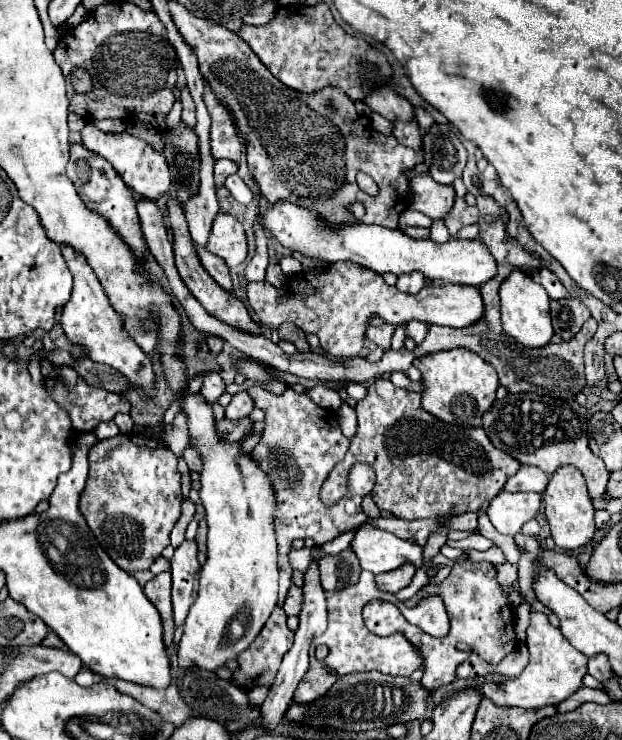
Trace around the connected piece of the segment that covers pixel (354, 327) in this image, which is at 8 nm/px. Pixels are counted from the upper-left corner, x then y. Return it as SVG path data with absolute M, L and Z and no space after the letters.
M329 264L327 268L301 270L287 278L287 288L283 290L277 290L269 282L249 282L247 298L265 326L279 328L283 322L293 322L305 334L319 336L321 348L335 358L351 358L363 350L371 318L381 318L393 326L421 320L449 328L465 328L483 316L479 288L433 282L419 294L403 294L359 264Z

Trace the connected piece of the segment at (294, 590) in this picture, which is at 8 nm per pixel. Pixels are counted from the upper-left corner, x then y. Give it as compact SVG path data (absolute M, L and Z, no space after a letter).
M291 586L287 598L285 598L285 604L283 604L283 610L287 616L299 616L303 608L303 590L299 586Z

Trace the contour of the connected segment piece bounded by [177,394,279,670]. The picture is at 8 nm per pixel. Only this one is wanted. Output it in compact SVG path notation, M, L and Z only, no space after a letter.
M199 394L185 396L181 410L189 416L191 446L203 458L199 494L207 512L205 520L209 524L209 532L207 532L207 562L199 578L199 596L189 610L177 654L179 654L181 668L217 670L217 668L223 668L227 660L237 658L243 650L249 648L249 644L257 638L267 618L271 616L273 608L277 606L279 566L277 542L273 532L275 500L273 500L273 486L269 484L269 478L265 476L265 472L257 468L255 460L251 460L251 456L243 456L237 444L221 440L221 436L215 430L213 410L203 396Z

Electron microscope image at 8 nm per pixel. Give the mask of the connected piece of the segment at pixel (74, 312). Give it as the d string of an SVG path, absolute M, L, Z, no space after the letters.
M59 244L59 248L73 274L71 300L65 304L63 314L61 314L61 326L63 326L67 340L75 346L81 346L87 358L101 362L101 364L111 364L111 368L117 368L119 372L123 372L123 376L127 376L133 386L141 388L145 394L151 394L155 388L155 374L153 374L149 356L145 356L145 352L141 352L141 348L137 348L137 344L133 340L129 340L129 336L125 336L121 316L111 306L111 302L109 302L107 294L103 292L103 286L101 286L97 274L93 272L93 268L89 266L87 258L81 256L81 252L77 252L69 244Z

